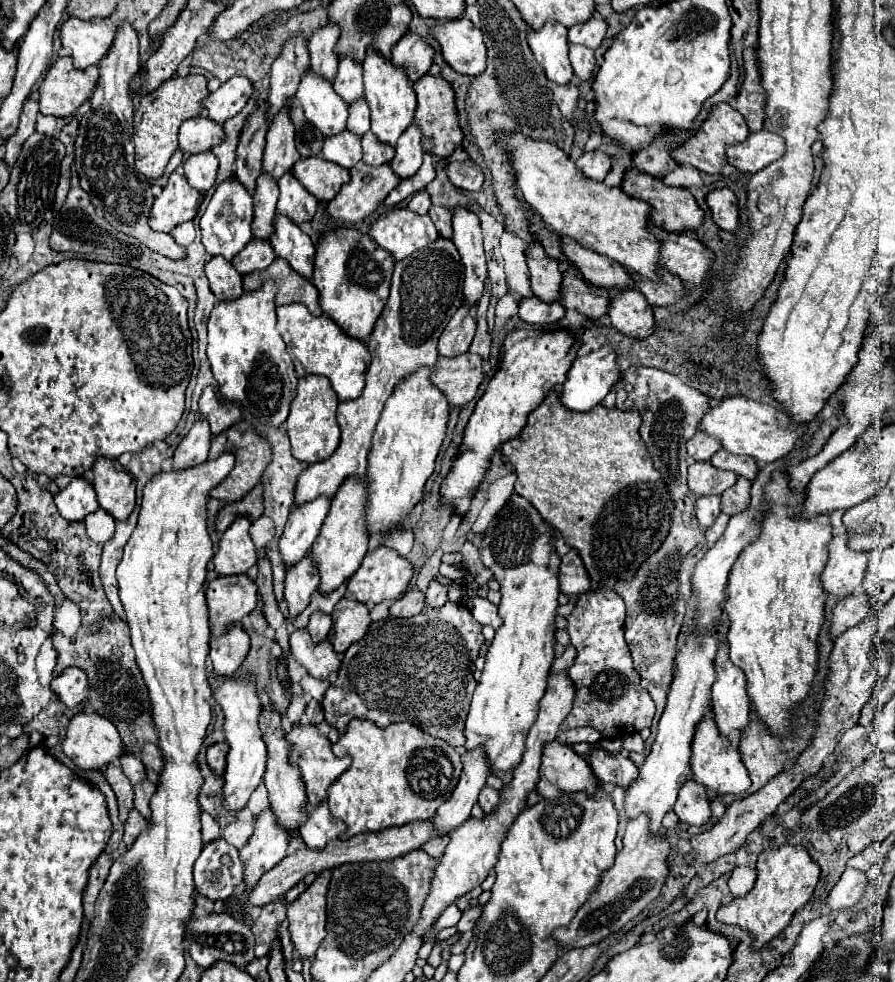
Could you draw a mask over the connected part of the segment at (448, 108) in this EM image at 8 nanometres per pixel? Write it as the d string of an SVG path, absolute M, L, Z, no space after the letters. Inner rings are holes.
M425 74L413 84L413 90L417 94L417 112L415 112L415 124L421 128L421 144L425 154L433 154L437 158L447 158L455 148L463 142L463 132L459 128L457 112L455 112L455 94L447 80L441 76L429 76Z

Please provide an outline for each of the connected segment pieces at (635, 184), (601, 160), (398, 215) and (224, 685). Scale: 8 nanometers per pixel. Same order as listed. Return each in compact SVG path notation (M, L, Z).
M627 170L621 182L621 190L629 196L641 198L645 200L653 210L651 210L651 222L659 228L665 228L669 232L681 232L681 230L695 230L701 226L703 222L703 210L697 206L695 198L691 196L691 192L687 192L685 188L673 188L663 184L663 180L659 178L651 178L649 174L643 174L641 170Z
M595 150L595 152L585 152L579 160L577 160L577 168L591 180L595 182L603 182L603 178L609 174L611 170L611 156L603 150Z
M393 208L371 226L371 236L395 260L403 260L435 242L439 234L429 216L419 216L407 208Z
M211 674L217 682L215 700L221 704L225 714L225 736L229 742L229 754L227 754L227 766L223 774L223 810L227 812L239 812L247 806L249 796L253 790L263 782L265 774L265 760L267 760L267 748L261 738L261 730L257 724L257 718L261 714L259 696L255 690L255 680L249 680L247 676L241 676L237 680L233 678L219 678Z

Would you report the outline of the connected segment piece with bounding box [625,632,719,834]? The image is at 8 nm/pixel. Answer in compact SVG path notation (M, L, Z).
M691 632L685 634L685 644L677 656L677 674L675 674L675 680L671 682L667 706L659 720L655 742L651 746L651 752L645 756L643 766L639 766L639 776L625 790L627 818L633 820L639 814L645 814L649 818L651 834L657 834L661 830L663 816L669 810L673 810L677 792L685 784L687 776L691 774L691 768L689 768L691 740L693 740L697 722L711 710L709 698L711 698L711 684L715 682L713 660L715 660L717 648L719 648L719 638L715 634L707 634L707 636L697 636L695 632L693 636Z

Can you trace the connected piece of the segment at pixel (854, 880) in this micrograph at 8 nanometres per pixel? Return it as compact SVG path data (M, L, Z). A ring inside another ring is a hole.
M847 868L839 882L833 886L833 890L829 890L825 904L831 910L841 910L841 908L849 908L853 904L859 902L859 898L863 896L865 888L869 886L865 872L859 872L855 868Z

